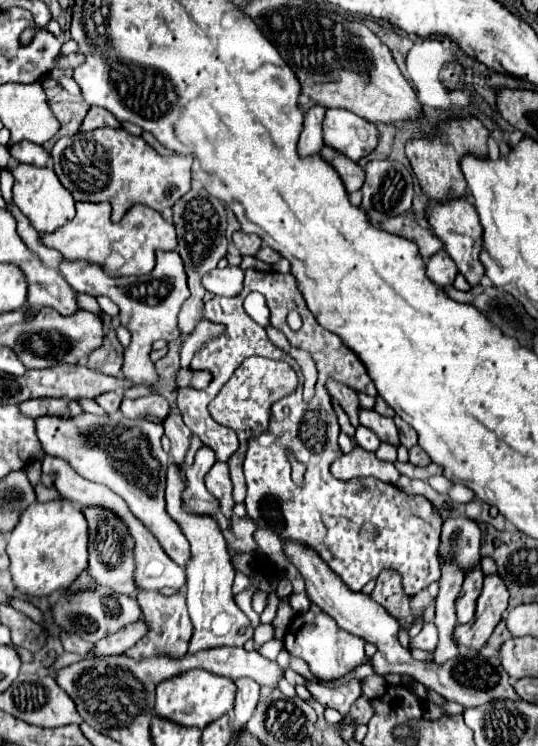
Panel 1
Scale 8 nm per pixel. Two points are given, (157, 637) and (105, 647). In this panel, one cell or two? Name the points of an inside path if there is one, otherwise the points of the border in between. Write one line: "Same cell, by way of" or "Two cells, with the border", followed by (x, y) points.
Two cells, with the border (125, 655), (125, 653), (130, 648), (136, 646), (136, 644), (138, 644), (138, 642), (149, 632), (149, 624), (143, 619), (143, 617), (141, 617)

